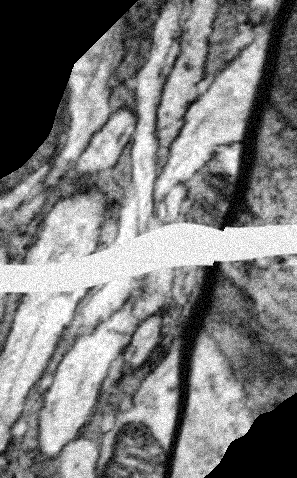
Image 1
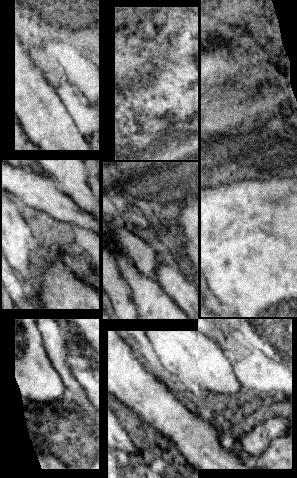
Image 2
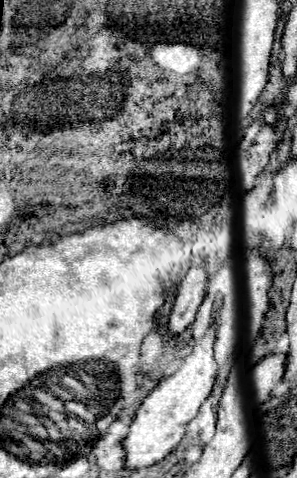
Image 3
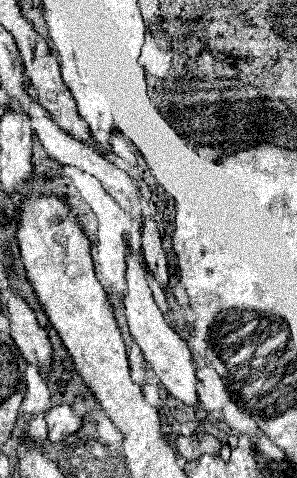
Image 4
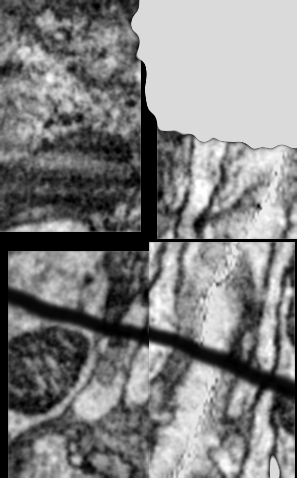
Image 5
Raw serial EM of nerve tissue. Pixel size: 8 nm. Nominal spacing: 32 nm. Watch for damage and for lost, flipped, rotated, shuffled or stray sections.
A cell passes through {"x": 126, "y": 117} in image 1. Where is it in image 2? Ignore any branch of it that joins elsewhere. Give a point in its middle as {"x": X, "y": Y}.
{"x": 12, "y": 233}

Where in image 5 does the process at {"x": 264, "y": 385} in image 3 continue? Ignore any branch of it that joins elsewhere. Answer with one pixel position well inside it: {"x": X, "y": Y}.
{"x": 246, "y": 390}

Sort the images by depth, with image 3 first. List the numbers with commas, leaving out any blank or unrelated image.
3, 4, 1, 2, 5

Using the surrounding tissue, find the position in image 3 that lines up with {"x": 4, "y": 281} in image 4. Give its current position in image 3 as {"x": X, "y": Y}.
{"x": 276, "y": 350}

